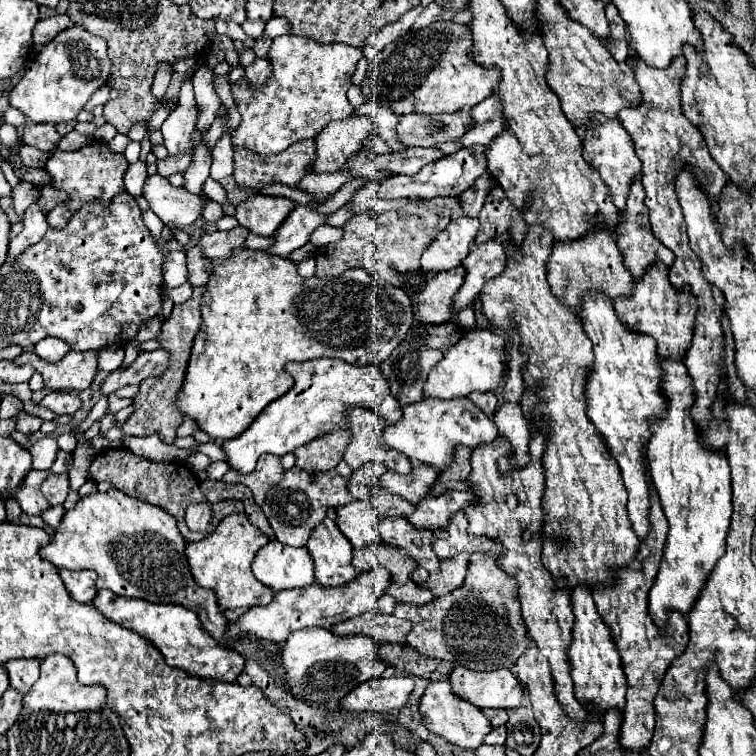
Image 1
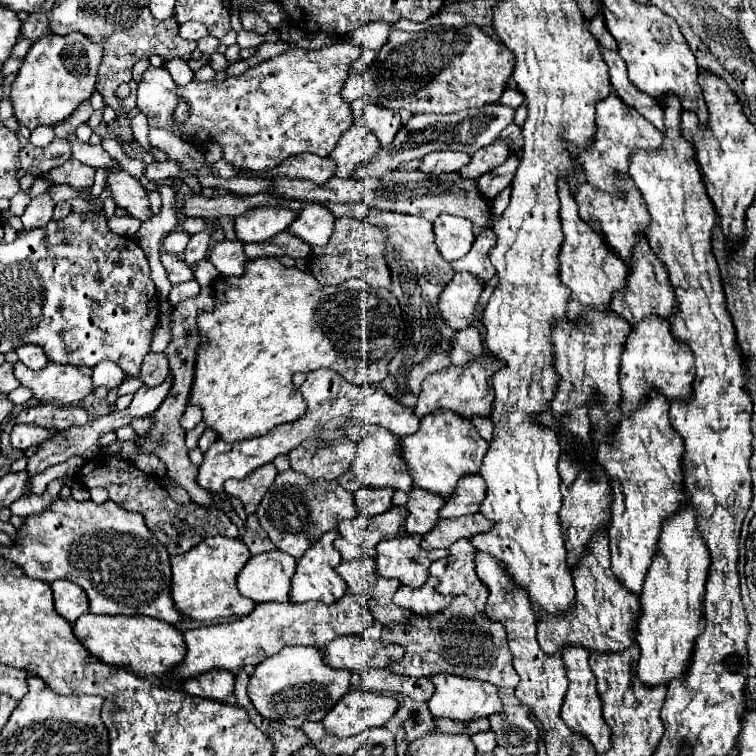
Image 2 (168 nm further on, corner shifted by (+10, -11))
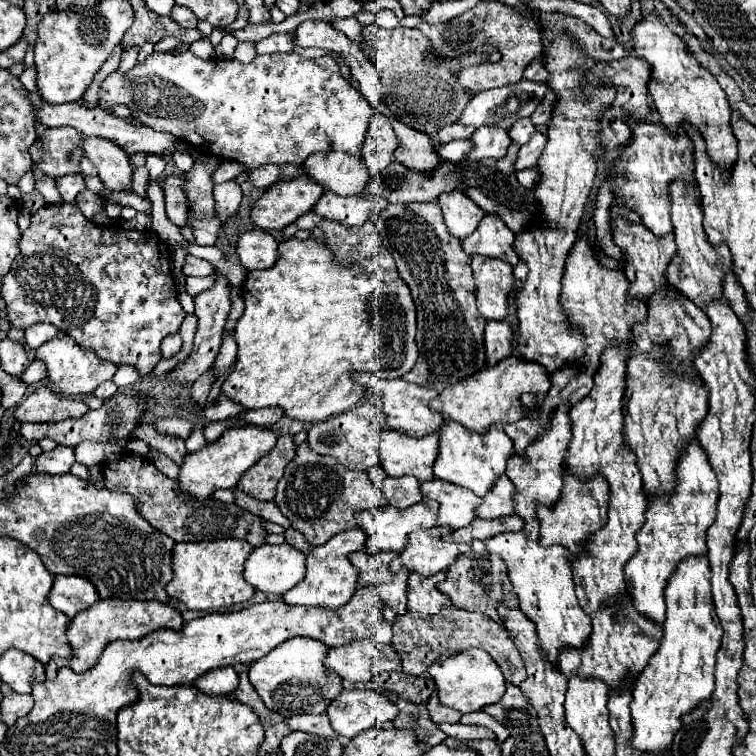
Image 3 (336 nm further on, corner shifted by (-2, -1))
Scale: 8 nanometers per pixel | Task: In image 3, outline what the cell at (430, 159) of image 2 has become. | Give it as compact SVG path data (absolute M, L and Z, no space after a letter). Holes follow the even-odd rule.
M476 129L474 135L470 137L472 141L472 151L466 155L468 159L484 159L484 157L494 157L500 159L510 147L510 137L502 129Z

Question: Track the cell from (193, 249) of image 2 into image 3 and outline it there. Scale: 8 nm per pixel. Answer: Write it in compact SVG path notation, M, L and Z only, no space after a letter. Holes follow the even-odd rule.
M232 179L232 181L226 181L226 183L220 183L220 185L214 185L214 211L216 211L216 217L226 223L230 217L236 215L238 211L238 205L242 201L242 191L240 191L240 185Z

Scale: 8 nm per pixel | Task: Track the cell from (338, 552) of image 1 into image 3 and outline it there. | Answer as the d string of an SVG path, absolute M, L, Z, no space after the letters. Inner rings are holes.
M354 527L344 533L338 533L336 537L332 537L332 541L326 541L324 545L312 549L306 557L306 577L296 587L292 587L292 591L284 593L282 601L290 605L320 605L332 609L348 603L356 591L356 579L358 579L358 573L348 561L348 555L352 551L358 551L364 545L364 541L366 541L364 531L360 527Z

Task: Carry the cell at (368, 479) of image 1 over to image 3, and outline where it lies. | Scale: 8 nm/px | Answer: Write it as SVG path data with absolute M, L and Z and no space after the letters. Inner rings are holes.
M400 477L400 479L384 479L382 493L386 495L388 503L398 509L406 509L422 499L420 483L414 477Z

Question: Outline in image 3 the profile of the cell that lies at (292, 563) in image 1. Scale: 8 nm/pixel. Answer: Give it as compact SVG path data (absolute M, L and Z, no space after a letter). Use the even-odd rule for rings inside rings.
M288 543L260 545L244 563L244 579L254 589L278 599L304 579L304 561L306 555Z

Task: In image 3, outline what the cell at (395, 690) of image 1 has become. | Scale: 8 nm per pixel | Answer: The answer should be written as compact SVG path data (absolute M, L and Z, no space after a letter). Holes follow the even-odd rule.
M352 689L342 691L340 697L336 697L336 701L332 701L332 705L326 709L326 713L336 733L352 739L374 725L386 727L400 715L400 709L380 691Z

